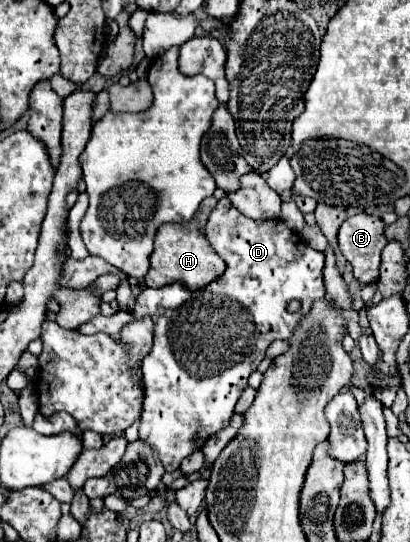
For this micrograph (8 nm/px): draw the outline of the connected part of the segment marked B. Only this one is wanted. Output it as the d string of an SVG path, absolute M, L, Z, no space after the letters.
M353 215L339 229L339 249L353 267L359 283L375 283L379 279L381 249L387 245L383 221L373 215Z

